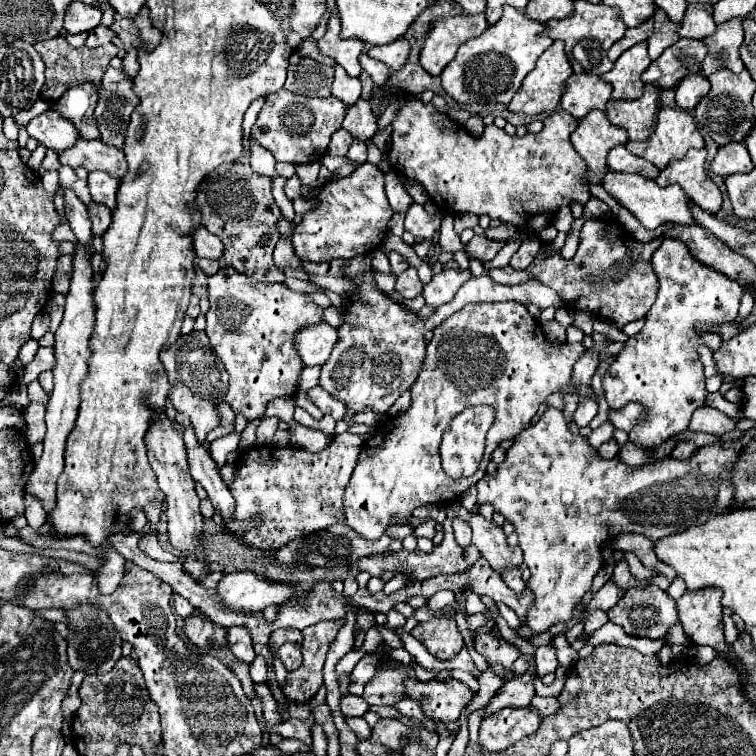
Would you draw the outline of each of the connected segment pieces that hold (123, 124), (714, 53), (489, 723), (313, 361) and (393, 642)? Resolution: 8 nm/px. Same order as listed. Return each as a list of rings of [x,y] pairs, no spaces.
[[[109,67],[103,77],[101,99],[95,109],[101,141],[105,145],[115,145],[123,149],[129,115],[137,105],[139,105],[139,97],[133,91],[133,81],[125,75],[125,71],[117,71]]]
[[[729,19],[725,23],[719,23],[715,33],[707,35],[703,39],[707,47],[707,55],[701,63],[701,75],[711,75],[719,69],[729,69],[733,73],[741,73],[743,61],[739,59],[739,47],[743,43],[743,29],[741,19]]]
[[[503,707],[487,715],[479,729],[479,743],[487,751],[503,751],[511,743],[535,733],[541,725],[541,715],[533,707]]]
[[[323,321],[315,327],[307,327],[305,331],[299,331],[295,339],[295,347],[303,363],[311,367],[311,365],[323,365],[329,359],[337,341],[339,341],[337,329],[333,329],[329,323]]]
[[[375,624],[379,629],[381,636],[383,638],[383,643],[393,649],[399,649],[403,647],[403,644],[399,637],[391,630],[387,629],[385,626]]]

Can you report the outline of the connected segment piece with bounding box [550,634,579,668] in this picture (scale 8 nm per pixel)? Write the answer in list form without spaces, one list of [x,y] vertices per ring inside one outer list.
[[[564,634],[555,636],[550,643],[555,647],[557,659],[561,666],[570,668],[579,660],[578,652],[567,642]]]

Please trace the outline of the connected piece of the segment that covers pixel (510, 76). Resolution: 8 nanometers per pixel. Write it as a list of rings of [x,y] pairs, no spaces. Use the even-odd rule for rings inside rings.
[[[505,7],[503,17],[479,37],[463,43],[455,59],[441,73],[443,89],[457,103],[509,103],[519,91],[525,75],[535,67],[541,53],[553,43],[545,33],[545,25],[529,19],[515,7]]]

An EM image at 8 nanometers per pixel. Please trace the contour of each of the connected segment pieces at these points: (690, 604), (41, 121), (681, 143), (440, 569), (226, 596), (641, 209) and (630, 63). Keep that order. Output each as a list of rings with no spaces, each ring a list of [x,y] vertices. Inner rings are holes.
[[[719,587],[685,591],[677,601],[677,611],[685,633],[695,641],[695,645],[709,645],[717,653],[725,653],[731,661],[733,653],[723,637],[721,597],[723,591]]]
[[[53,109],[35,117],[27,125],[27,133],[35,137],[39,143],[43,143],[47,149],[53,149],[57,153],[73,147],[79,139],[79,131],[75,129],[75,125]]]
[[[661,107],[659,121],[653,135],[643,141],[629,141],[625,147],[637,157],[645,157],[659,169],[665,169],[669,161],[683,159],[689,147],[701,149],[705,145],[701,133],[695,127],[693,117],[683,109]]]
[[[449,517],[443,521],[443,535],[445,535],[443,543],[437,545],[433,549],[433,553],[429,553],[429,555],[423,553],[423,551],[377,553],[377,555],[369,555],[369,557],[359,559],[359,571],[367,571],[367,573],[377,575],[377,577],[389,571],[389,573],[409,573],[409,575],[415,575],[417,579],[429,579],[431,575],[441,575],[441,573],[445,573],[445,575],[449,575],[449,573],[463,573],[463,571],[467,571],[467,567],[471,567],[481,557],[481,553],[479,553],[479,549],[475,545],[471,544],[468,547],[461,547],[459,543],[455,543]]]
[[[235,571],[221,579],[217,593],[223,605],[235,607],[235,611],[261,611],[267,605],[285,603],[295,593],[295,587],[259,577],[251,571]]]
[[[609,171],[603,181],[605,191],[615,197],[623,207],[627,207],[643,225],[645,229],[655,229],[663,223],[681,223],[681,225],[697,225],[697,221],[691,215],[691,197],[683,191],[681,185],[669,185],[659,187],[655,181],[643,177],[643,175],[625,175],[625,173],[613,173]]]
[[[637,43],[627,49],[613,65],[609,73],[603,75],[605,81],[613,85],[613,99],[639,99],[643,95],[641,73],[649,67],[651,59],[647,55],[647,43]]]

